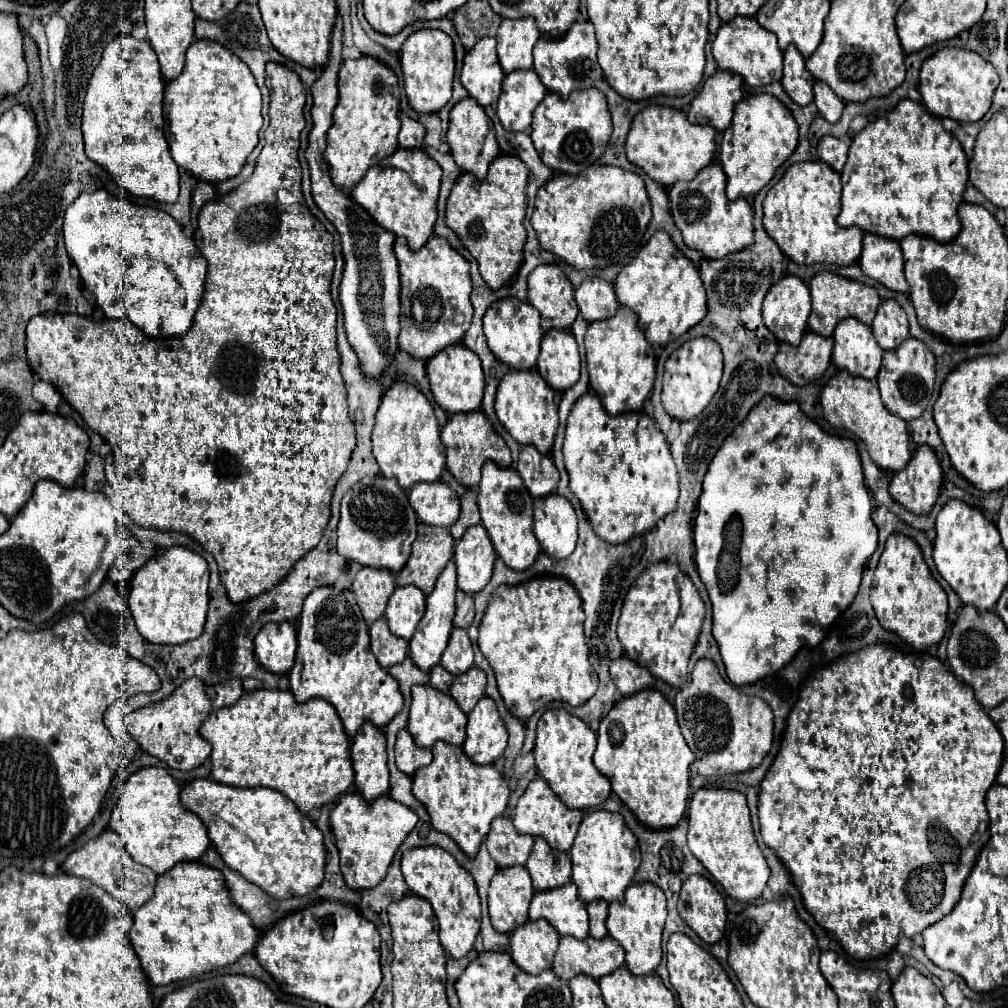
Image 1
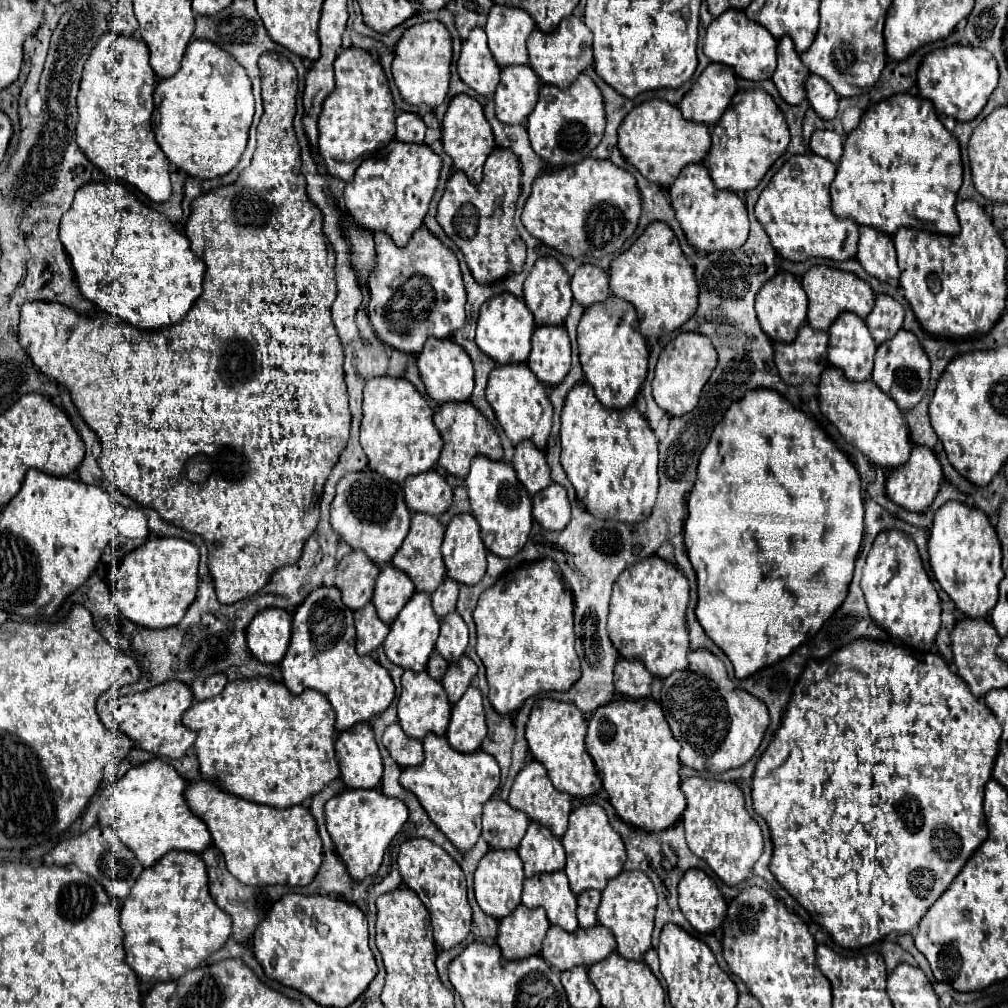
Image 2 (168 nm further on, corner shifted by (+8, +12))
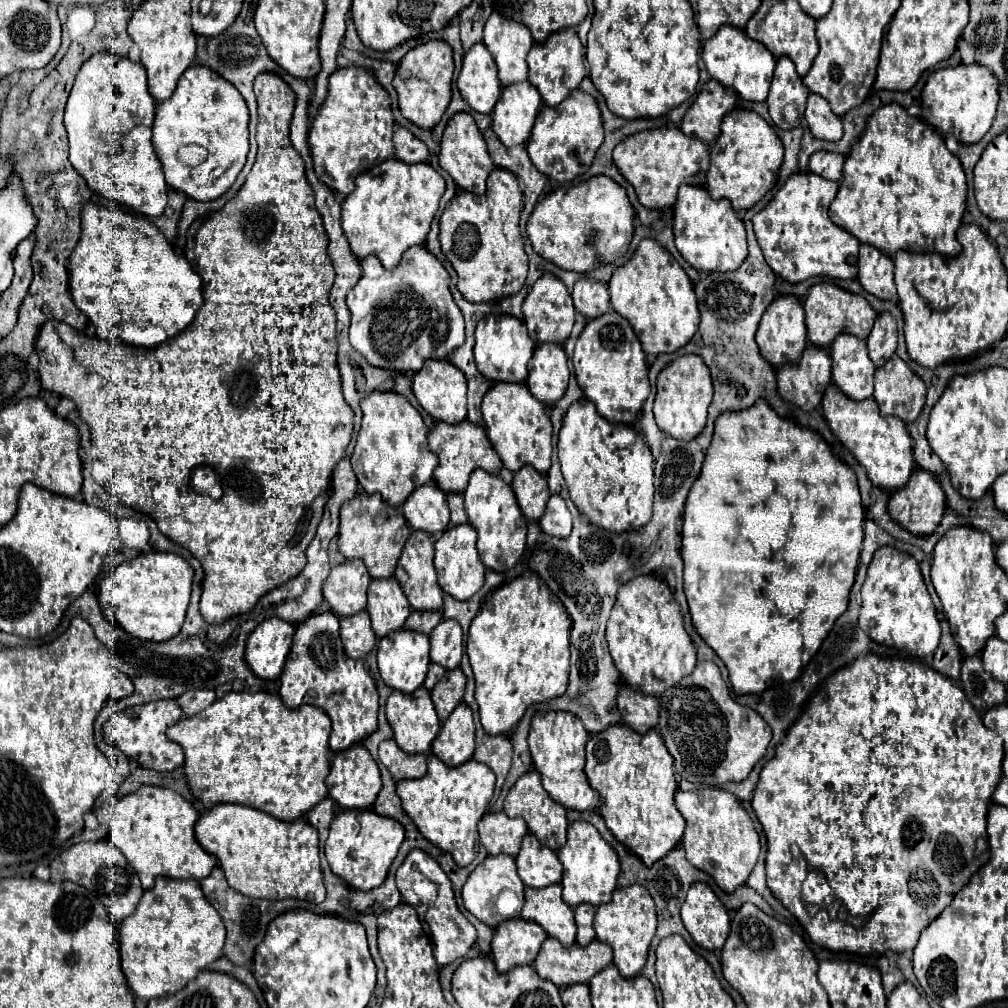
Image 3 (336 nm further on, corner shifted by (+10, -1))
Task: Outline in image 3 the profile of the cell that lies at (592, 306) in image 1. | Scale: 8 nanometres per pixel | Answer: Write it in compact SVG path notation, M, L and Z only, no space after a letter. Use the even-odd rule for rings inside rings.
M580 278L574 284L572 298L574 298L576 310L586 318L604 316L610 310L610 294L606 284L590 278Z

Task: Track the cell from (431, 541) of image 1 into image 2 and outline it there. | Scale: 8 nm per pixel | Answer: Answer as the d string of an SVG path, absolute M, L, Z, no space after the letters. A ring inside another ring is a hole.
M412 513L412 523L410 523L410 533L404 539L402 547L396 551L392 565L398 567L400 571L404 571L416 585L416 591L426 591L432 593L438 589L438 585L442 583L444 575L446 575L446 567L444 567L444 559L442 559L442 539L444 539L444 527L440 525L440 521L428 513Z

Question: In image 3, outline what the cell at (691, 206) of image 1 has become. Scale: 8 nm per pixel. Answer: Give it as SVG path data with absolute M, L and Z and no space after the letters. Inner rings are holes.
M684 184L674 206L674 238L682 258L696 270L730 272L740 268L748 256L744 222L732 210L728 200L712 200L702 186Z

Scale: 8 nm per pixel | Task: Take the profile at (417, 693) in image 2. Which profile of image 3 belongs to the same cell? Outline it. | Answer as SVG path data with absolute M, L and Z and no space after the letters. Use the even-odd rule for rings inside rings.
M418 688L412 694L404 692L392 692L386 700L386 718L394 730L396 744L408 752L408 754L424 754L430 752L432 740L436 738L436 732L440 730L440 720L434 710L434 704L430 700L430 692L426 688Z

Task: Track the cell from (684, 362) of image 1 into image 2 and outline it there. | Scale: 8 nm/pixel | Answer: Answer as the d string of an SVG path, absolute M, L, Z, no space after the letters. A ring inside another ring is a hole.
M692 331L680 333L664 347L664 351L658 357L656 375L652 381L652 391L654 391L656 403L668 415L676 415L676 417L692 411L694 405L698 405L702 387L710 379L714 367L716 367L716 351L714 351L714 345L710 343L710 339L706 339L704 335L692 333Z

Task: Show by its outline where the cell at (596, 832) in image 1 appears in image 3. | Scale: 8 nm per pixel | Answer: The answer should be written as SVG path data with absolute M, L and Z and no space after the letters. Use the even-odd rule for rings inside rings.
M578 820L570 824L568 828L568 842L558 850L558 858L564 866L564 878L562 878L562 900L576 908L578 904L592 904L600 906L608 900L612 900L612 892L616 890L616 878L620 872L620 862L616 852L612 852L610 844L600 836L600 832L588 824L586 820Z

